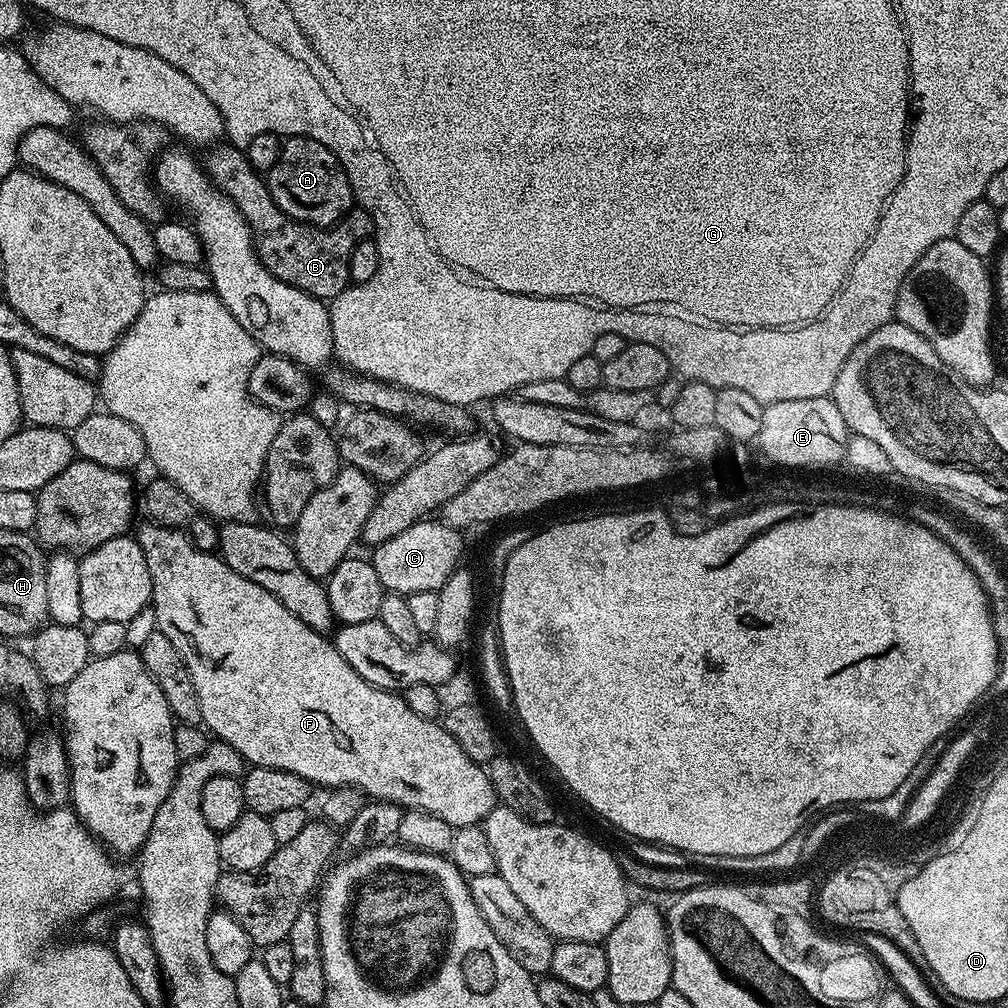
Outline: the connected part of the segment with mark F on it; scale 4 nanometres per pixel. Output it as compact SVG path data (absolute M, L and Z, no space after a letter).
M144 522L140 533L135 533L134 538L140 544L142 554L146 558L146 566L150 570L152 583L150 607L156 615L156 627L162 634L166 634L166 638L170 638L170 642L174 642L174 650L178 650L184 665L188 668L190 678L194 682L194 690L198 694L203 727L219 743L228 744L234 750L238 750L241 758L251 767L286 770L290 774L298 774L298 778L306 778L313 786L320 787L321 784L324 790L358 788L365 797L372 800L387 800L390 804L399 804L404 810L409 808L426 810L442 818L442 822L450 822L454 829L480 824L488 817L490 810L497 807L496 791L487 771L474 763L466 754L466 750L458 746L458 742L454 742L454 738L445 730L443 723L418 718L418 714L414 714L414 710L406 706L403 695L363 680L354 670L354 666L350 666L350 662L346 662L346 658L338 654L335 643L327 635L314 631L310 626L306 626L306 622L302 622L302 618L290 614L290 610L286 610L286 606L282 606L282 602L278 602L278 598L274 598L270 590L262 590L262 586L250 582L250 578L234 574L234 570L230 570L230 566L226 566L226 562L220 559L219 555L195 547L193 541L183 531L162 528L155 522Z

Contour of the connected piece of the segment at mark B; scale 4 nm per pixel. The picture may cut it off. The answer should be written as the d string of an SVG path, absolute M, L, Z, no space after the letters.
M231 146L211 149L206 160L206 171L212 183L224 192L251 226L256 242L256 253L260 261L274 274L290 286L310 294L314 298L330 302L349 287L350 254L358 242L373 235L372 219L362 207L353 207L352 211L336 224L321 226L301 224L287 216L274 202L265 177L250 166L247 155L241 149Z

